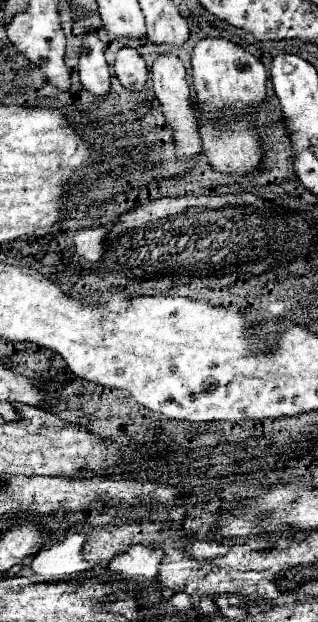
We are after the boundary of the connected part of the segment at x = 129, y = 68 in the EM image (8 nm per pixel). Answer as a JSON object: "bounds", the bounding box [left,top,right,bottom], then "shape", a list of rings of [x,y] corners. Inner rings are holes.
{"bounds":[114,47,148,91],"shape":[[[124,47],[116,53],[116,63],[114,63],[114,73],[118,81],[124,85],[128,91],[142,91],[146,89],[148,81],[148,65],[146,61],[138,55],[136,49]]]}

